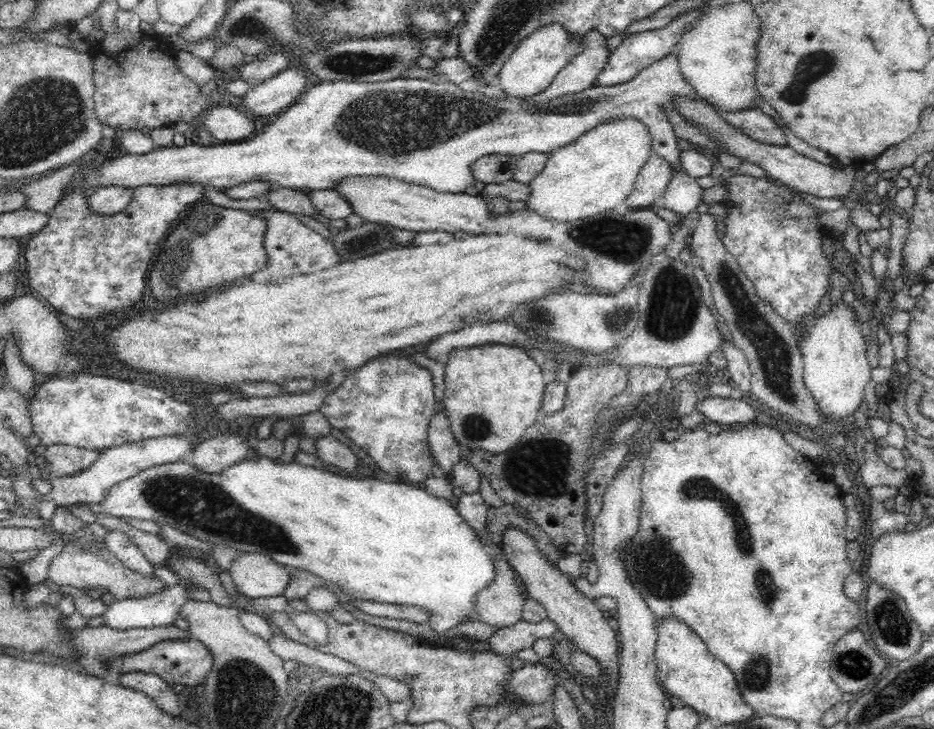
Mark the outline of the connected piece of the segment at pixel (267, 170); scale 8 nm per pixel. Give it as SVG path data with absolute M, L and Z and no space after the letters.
M675 54L666 56L666 58L662 58L662 60L658 60L658 62L648 65L644 70L641 70L637 76L634 76L631 80L624 82L623 84L618 84L617 86L598 86L594 85L588 90L584 90L582 92L578 92L576 94L570 94L566 96L562 96L562 98L554 99L544 104L541 104L541 107L536 107L534 109L534 105L520 105L520 99L516 99L513 97L508 97L506 100L496 99L494 97L487 97L484 94L479 94L478 92L464 92L464 90L460 90L456 84L451 84L450 82L445 83L436 83L432 84L429 80L412 80L406 78L396 78L393 80L386 80L385 82L372 82L372 83L364 83L363 81L335 81L335 82L311 82L308 90L306 90L294 104L291 104L286 108L286 110L282 113L279 113L277 118L268 123L266 126L262 127L260 132L256 132L254 136L250 136L250 138L246 138L245 140L236 142L236 143L217 143L212 146L204 146L200 144L198 141L193 138L184 146L172 146L165 147L164 149L155 149L150 154L142 154L142 155L128 155L126 153L123 156L115 159L108 164L102 164L100 168L88 168L86 166L86 170L82 168L82 172L80 172L80 180L82 180L82 184L88 188L88 186L125 186L126 188L135 189L136 187L141 187L144 185L179 185L179 184L198 184L204 187L213 188L216 190L222 190L227 188L232 188L233 186L242 184L243 182L250 182L253 180L256 181L264 181L270 185L284 187L289 189L299 189L303 191L307 190L326 190L326 188L332 188L332 184L336 184L338 180L342 180L342 178L346 178L346 176L385 176L386 178L398 178L403 180L408 184L416 184L418 186L426 186L437 190L438 192L446 192L452 194L464 193L464 189L466 186L470 186L472 184L476 184L476 180L472 177L472 171L470 171L470 166L473 163L476 163L478 159L486 157L491 154L509 154L514 155L516 157L520 157L527 153L541 153L544 155L552 154L554 151L559 150L560 148L565 148L566 146L570 146L575 140L579 139L579 136L582 136L584 133L587 133L589 130L596 128L598 125L607 123L608 121L626 117L628 119L636 119L636 121L640 121L644 127L646 127L646 131L648 131L648 137L650 137L650 145L651 145L651 155L652 156L660 156L660 159L666 160L668 163L672 164L672 166L681 168L681 160L680 155L681 152L678 150L678 146L676 144L676 133L674 129L671 128L670 121L668 120L667 114L670 111L676 111L675 106L680 101L693 101L694 99L702 99L692 86L686 82L684 79L684 75L680 72L680 59Z

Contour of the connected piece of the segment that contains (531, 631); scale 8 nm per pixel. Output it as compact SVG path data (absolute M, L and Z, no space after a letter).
M549 617L538 623L518 621L515 625L506 629L498 629L490 636L486 641L489 642L490 651L501 657L512 659L514 653L533 649L533 643L537 639L552 637L557 630Z

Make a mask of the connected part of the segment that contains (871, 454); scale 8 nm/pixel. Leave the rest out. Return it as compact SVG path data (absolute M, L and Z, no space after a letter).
M874 440L864 442L864 454L866 461L858 469L858 474L862 477L862 483L867 492L873 486L894 486L899 489L903 484L910 482L904 468L892 468L884 462L874 447Z

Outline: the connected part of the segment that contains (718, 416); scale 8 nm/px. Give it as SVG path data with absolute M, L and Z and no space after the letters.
M736 395L728 398L709 396L698 400L693 412L702 415L705 422L716 422L726 428L736 422L740 424L754 420L757 416L757 408L748 405Z

